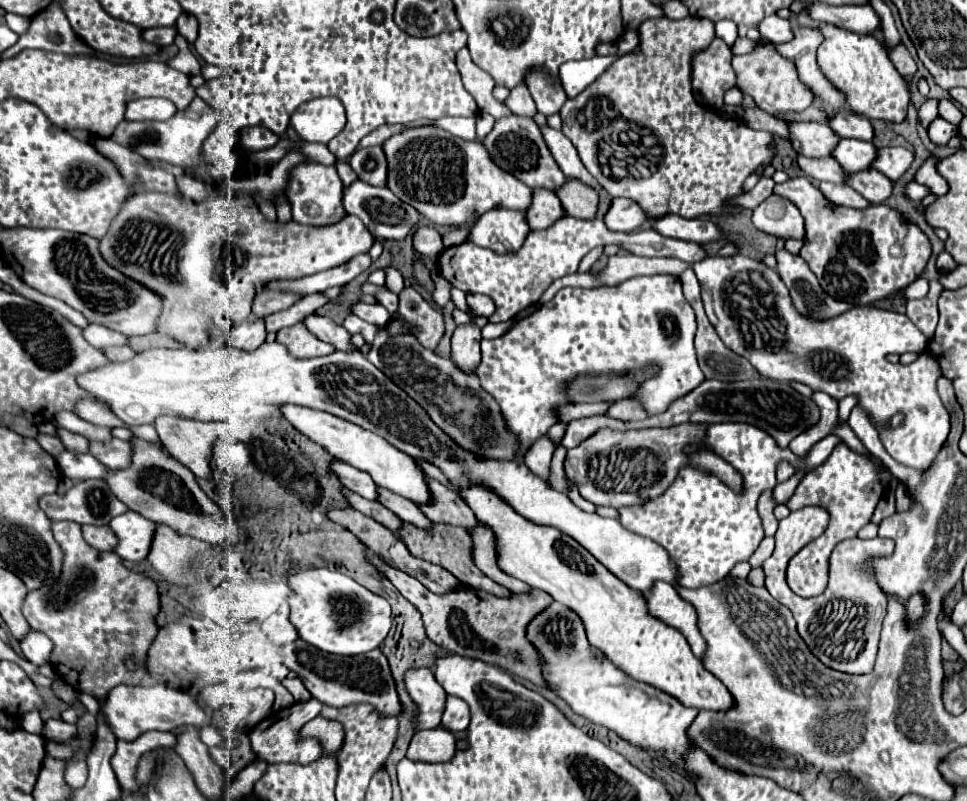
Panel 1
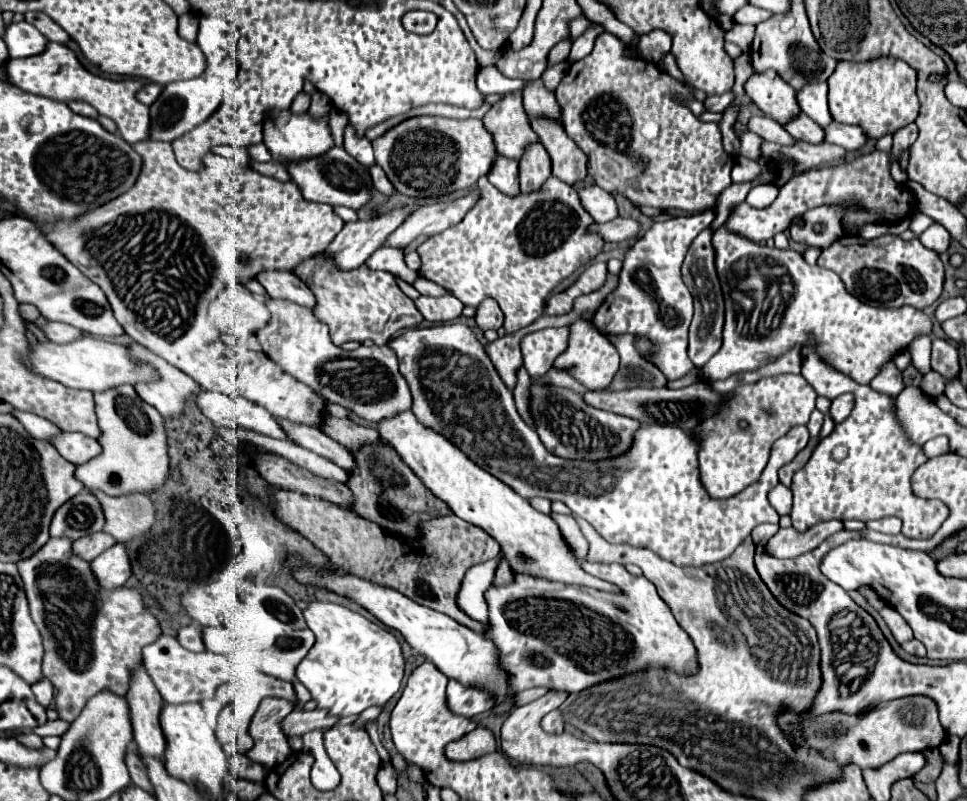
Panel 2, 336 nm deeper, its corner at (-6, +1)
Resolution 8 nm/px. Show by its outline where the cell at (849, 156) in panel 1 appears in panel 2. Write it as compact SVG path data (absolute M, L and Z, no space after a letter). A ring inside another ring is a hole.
M805 114L793 116L783 128L795 140L803 140L803 142L823 142L823 128L819 128L815 122L811 122L811 118L807 118Z

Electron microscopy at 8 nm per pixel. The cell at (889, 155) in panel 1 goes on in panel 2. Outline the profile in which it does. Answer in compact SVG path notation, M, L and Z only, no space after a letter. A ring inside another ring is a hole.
M831 122L829 126L823 128L823 132L825 132L825 142L843 146L845 150L857 150L867 142L867 136L863 136L863 130L849 124Z

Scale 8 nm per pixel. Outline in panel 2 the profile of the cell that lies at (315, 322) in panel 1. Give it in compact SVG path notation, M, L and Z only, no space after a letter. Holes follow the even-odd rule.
M265 270L255 276L255 280L267 290L271 298L287 298L291 302L297 302L299 306L313 308L315 296L307 288L307 284L299 282L295 274L283 272L283 270Z

